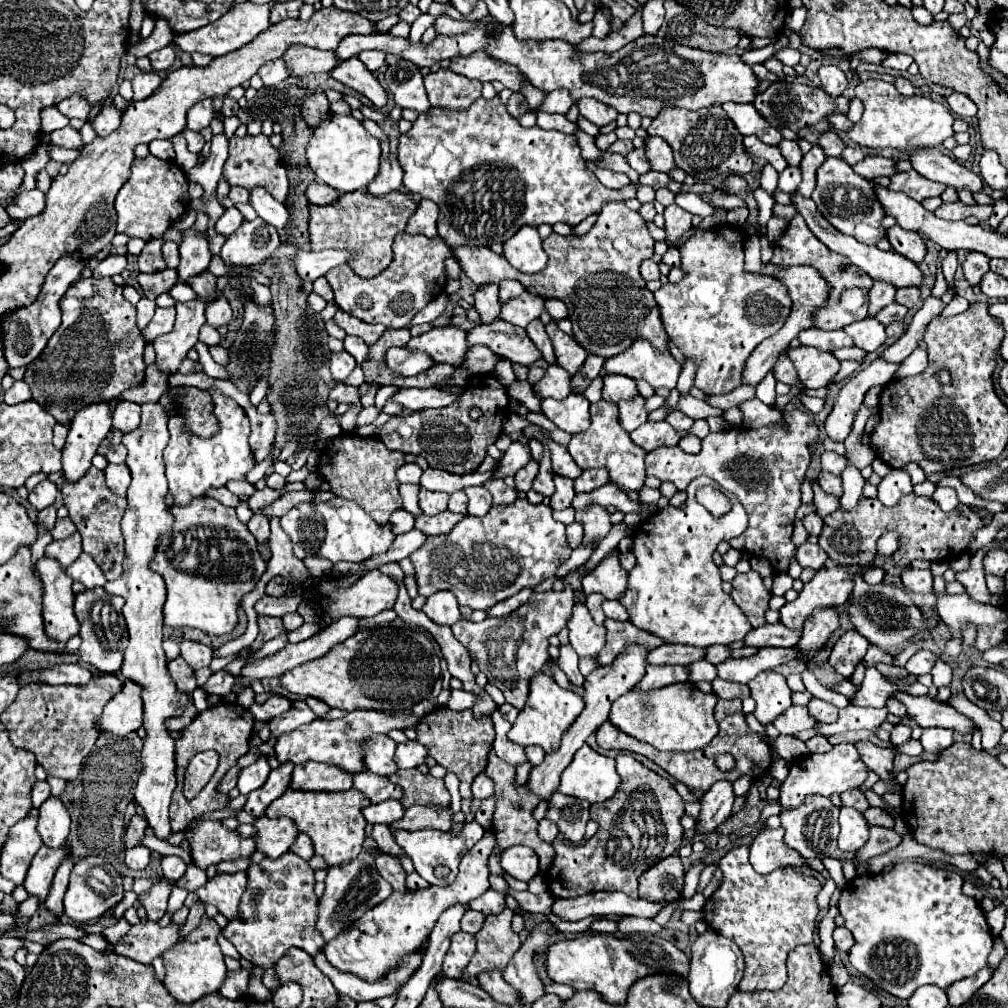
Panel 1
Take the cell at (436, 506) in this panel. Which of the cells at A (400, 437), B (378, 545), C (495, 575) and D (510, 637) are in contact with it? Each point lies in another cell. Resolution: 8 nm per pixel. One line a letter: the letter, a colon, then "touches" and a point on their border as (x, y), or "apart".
A: apart
B: apart
C: apart
D: apart

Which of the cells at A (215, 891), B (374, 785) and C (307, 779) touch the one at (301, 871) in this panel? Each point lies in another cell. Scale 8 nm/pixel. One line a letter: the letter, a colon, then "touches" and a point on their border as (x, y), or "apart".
A: touches (241, 896)
B: apart
C: apart

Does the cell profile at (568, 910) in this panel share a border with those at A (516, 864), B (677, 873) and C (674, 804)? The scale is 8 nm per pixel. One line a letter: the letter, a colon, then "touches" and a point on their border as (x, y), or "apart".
A: apart
B: touches (652, 902)
C: touches (597, 891)

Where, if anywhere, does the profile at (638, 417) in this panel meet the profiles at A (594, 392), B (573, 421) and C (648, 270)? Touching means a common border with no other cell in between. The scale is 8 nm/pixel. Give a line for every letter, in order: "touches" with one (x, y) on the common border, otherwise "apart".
A: apart
B: apart
C: apart

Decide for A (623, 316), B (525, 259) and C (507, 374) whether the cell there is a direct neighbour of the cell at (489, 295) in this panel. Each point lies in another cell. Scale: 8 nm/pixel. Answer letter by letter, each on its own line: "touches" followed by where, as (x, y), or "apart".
A: touches (489, 283)
B: apart
C: apart

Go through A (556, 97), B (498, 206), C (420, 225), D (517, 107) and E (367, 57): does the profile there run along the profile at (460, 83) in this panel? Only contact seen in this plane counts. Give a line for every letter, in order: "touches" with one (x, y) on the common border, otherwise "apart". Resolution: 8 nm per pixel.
A: apart
B: touches (456, 110)
C: apart
D: apart
E: apart

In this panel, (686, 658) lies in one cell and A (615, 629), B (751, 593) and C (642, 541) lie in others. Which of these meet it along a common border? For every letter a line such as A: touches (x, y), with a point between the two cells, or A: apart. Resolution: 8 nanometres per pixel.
A: touches (656, 648)
B: apart
C: touches (685, 644)

